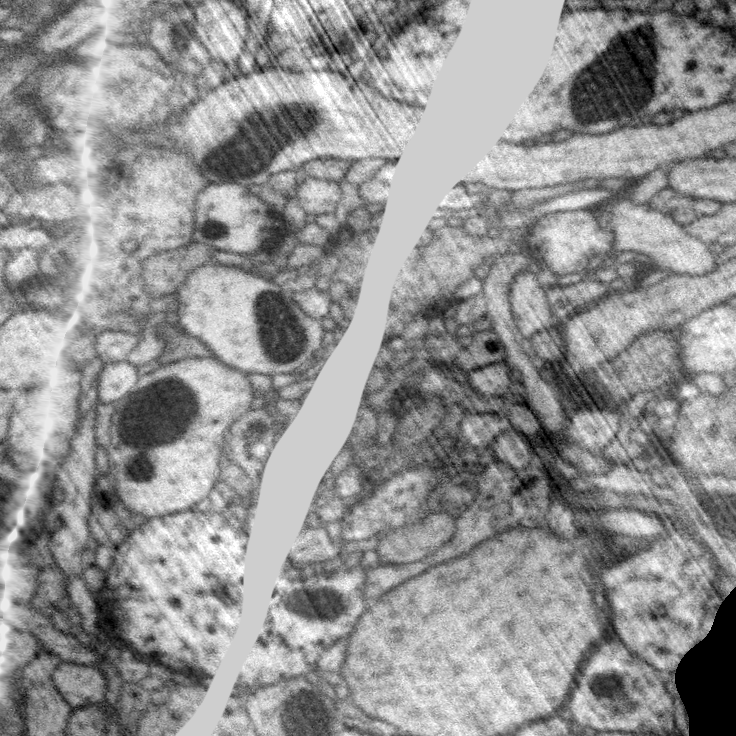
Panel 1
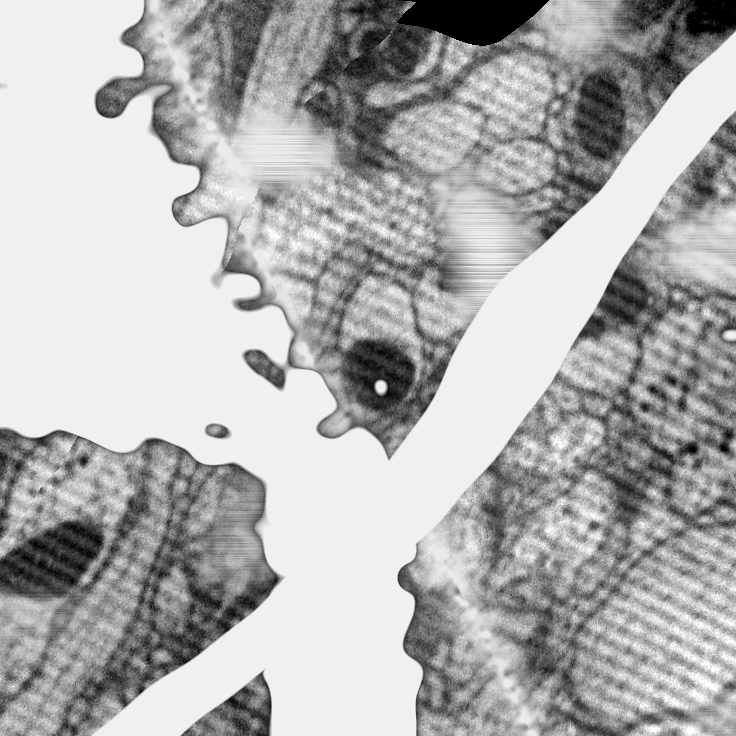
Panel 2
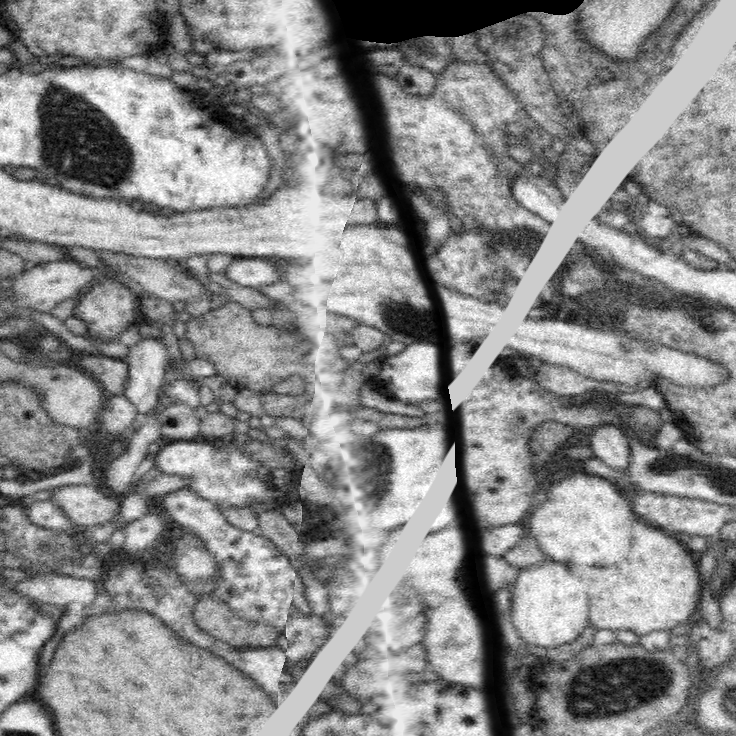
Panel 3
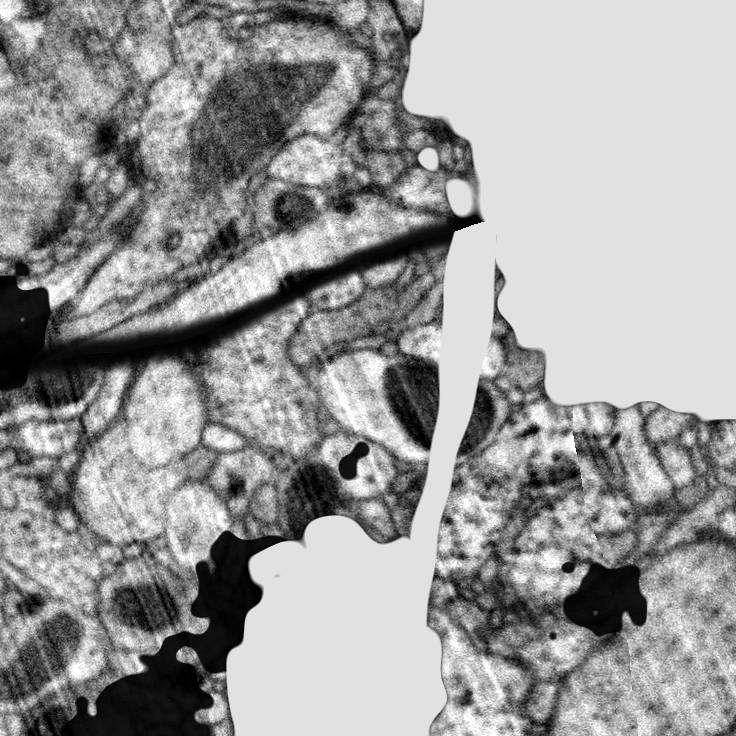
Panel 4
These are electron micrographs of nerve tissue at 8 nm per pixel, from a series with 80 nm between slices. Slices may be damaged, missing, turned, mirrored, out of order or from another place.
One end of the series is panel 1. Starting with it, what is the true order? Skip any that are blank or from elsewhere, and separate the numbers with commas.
1, 3, 2, 4

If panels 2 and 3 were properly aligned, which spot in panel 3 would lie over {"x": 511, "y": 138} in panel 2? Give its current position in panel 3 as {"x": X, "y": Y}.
{"x": 589, "y": 598}

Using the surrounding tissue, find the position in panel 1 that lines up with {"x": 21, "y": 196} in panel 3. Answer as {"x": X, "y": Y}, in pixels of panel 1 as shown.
{"x": 662, "y": 139}

